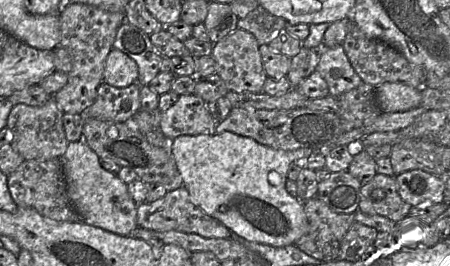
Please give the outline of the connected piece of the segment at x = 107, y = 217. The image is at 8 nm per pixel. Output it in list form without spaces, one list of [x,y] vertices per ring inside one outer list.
[[[83,141],[69,142],[60,158],[64,170],[68,198],[81,222],[111,233],[129,237],[138,228],[137,206],[128,192],[127,183],[100,164],[100,157]]]

